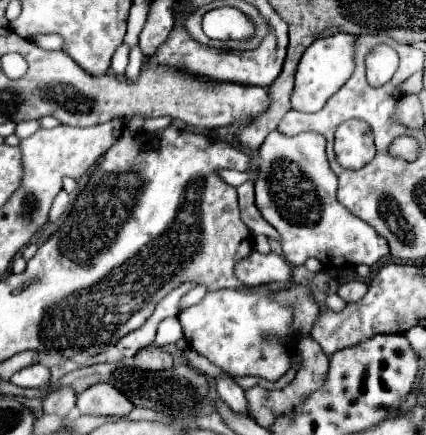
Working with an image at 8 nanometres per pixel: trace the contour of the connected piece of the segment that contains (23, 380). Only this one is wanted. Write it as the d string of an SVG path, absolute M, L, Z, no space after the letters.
M32 364L28 368L18 370L10 382L14 382L16 386L24 386L24 388L44 388L50 382L50 370L42 364Z

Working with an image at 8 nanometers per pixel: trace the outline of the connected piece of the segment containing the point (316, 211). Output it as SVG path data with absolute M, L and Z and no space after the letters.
M274 130L274 134L268 134L266 136L266 142L260 146L260 166L258 166L258 180L256 180L256 206L258 210L262 212L264 220L266 222L272 222L272 226L280 232L280 238L282 238L282 250L284 250L284 256L290 264L304 264L310 256L316 256L324 268L348 268L348 266L358 266L358 264L366 264L366 266L372 266L374 262L378 262L382 256L386 256L390 252L388 248L388 242L386 238L382 238L380 234L376 234L376 230L368 224L364 224L360 218L352 216L350 212L346 212L346 208L336 200L336 176L334 172L330 170L328 166L328 158L326 158L326 150L324 150L324 138L320 134L298 134L294 138L286 138L284 134L280 134L278 130Z

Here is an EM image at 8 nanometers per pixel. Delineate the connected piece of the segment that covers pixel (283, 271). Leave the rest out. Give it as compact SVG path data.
M252 250L246 258L236 264L236 276L246 286L258 286L266 282L286 282L292 276L288 262L276 252L260 254Z

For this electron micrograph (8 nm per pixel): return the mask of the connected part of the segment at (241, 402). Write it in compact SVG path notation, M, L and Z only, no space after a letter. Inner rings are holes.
M218 376L218 378L214 378L214 382L216 382L218 396L220 396L220 398L222 398L234 412L248 414L248 410L246 410L244 390L234 382L232 376Z

